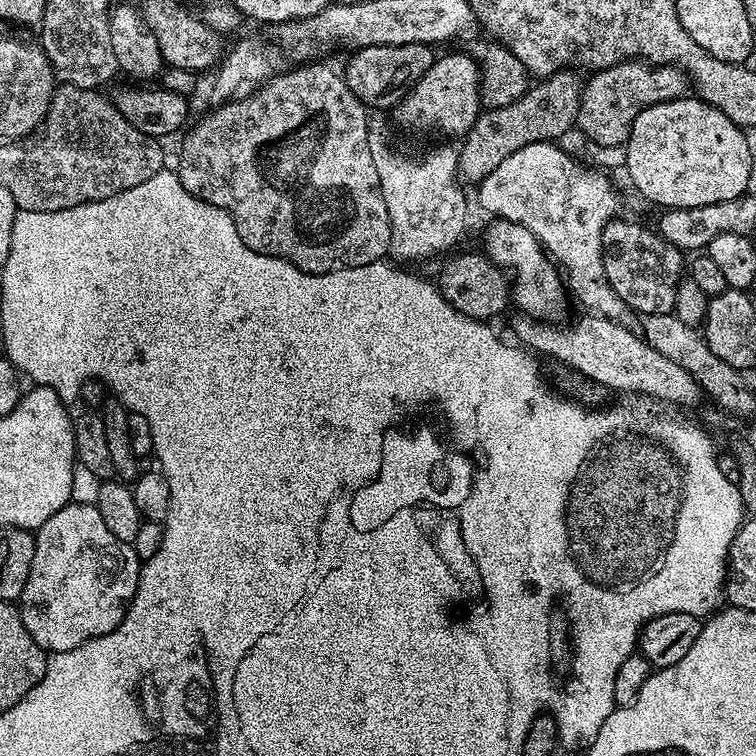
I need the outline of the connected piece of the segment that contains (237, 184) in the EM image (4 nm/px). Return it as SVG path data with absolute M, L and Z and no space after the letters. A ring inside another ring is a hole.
M320 62L292 66L289 72L281 71L265 80L250 95L241 96L229 100L226 104L213 107L211 109L213 112L206 113L196 125L193 123L183 133L185 136L184 141L180 144L181 169L179 168L178 175L182 186L186 190L190 190L190 194L194 194L194 198L202 198L231 214L242 242L246 242L246 246L250 246L250 250L261 252L267 256L281 256L283 260L289 260L294 266L301 268L303 272L312 272L317 276L334 270L366 266L383 261L389 255L388 247L392 237L392 227L390 226L390 214L386 210L386 198L382 194L382 186L378 182L378 166L374 166L374 154L370 154L369 109L363 100L358 99L352 93L350 86L337 69L335 72L328 64L316 63Z

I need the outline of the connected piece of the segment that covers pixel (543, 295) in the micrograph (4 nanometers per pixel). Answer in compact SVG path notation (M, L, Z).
M493 219L491 223L484 232L482 248L489 259L508 273L511 303L517 304L523 315L531 316L537 322L559 321L563 317L560 315L568 308L570 296L556 261L544 251L534 234L526 230L526 226L518 226L509 220Z

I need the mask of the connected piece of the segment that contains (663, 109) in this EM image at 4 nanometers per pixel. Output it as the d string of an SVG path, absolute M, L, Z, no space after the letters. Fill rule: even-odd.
M685 94L679 100L650 106L634 118L624 168L633 186L650 203L661 204L661 209L726 202L749 191L752 152L744 136L745 129L730 122L722 110L695 95Z

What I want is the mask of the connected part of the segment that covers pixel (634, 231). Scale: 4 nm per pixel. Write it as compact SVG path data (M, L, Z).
M623 218L606 222L606 230L602 230L602 258L610 286L633 313L657 316L675 309L676 288L686 272L686 256L681 248L666 242L655 227L647 228L636 220Z

